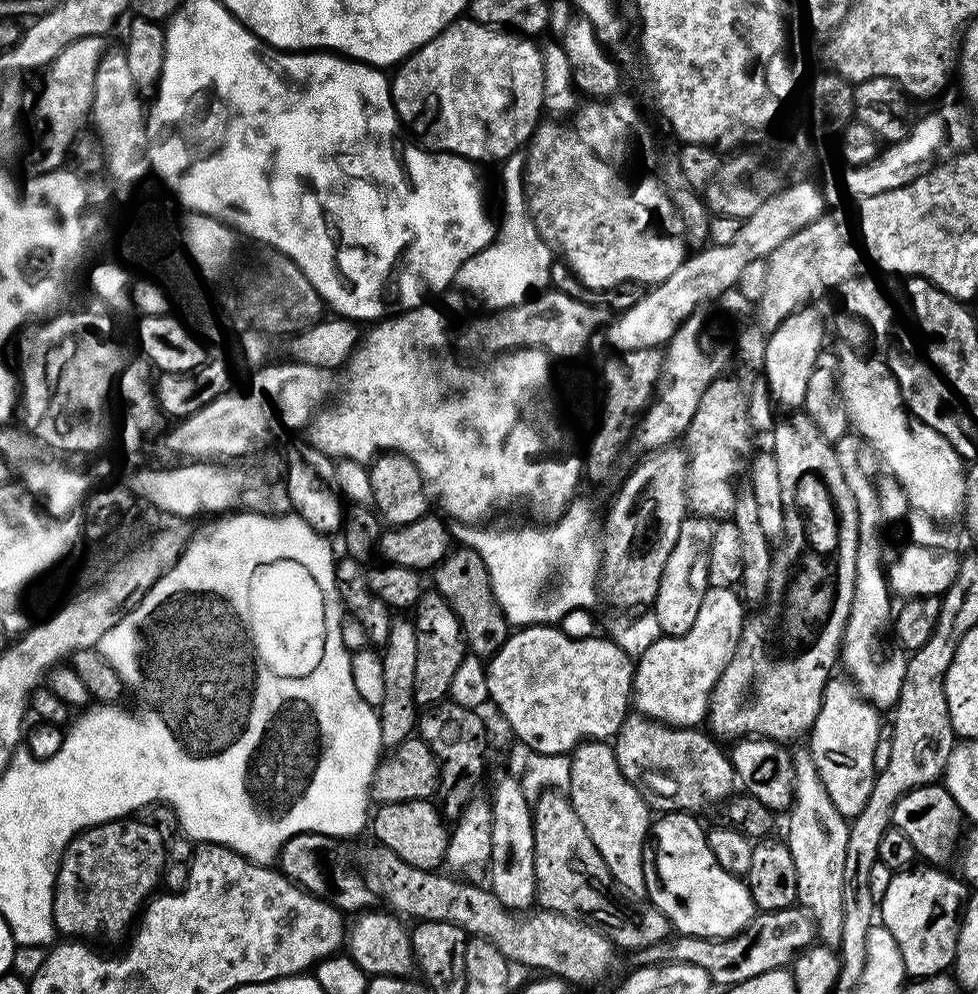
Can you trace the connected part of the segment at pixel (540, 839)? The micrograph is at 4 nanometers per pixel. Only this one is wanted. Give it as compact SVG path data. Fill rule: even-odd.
M547 790L535 797L532 829L536 904L540 908L549 908L551 912L597 928L617 949L648 948L669 939L669 922L655 904L640 904L644 902L633 902L628 898L619 900L604 889L604 884L613 883L612 875L608 873L606 862L602 862L598 850L594 850L594 842L590 842L586 826L582 826L578 814L574 814L572 801L565 793Z

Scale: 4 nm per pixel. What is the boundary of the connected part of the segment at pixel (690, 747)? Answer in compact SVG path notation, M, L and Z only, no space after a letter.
M639 714L624 721L614 737L616 761L622 774L644 795L649 809L657 813L699 813L699 808L719 805L733 795L738 772L717 741L699 727L674 728Z

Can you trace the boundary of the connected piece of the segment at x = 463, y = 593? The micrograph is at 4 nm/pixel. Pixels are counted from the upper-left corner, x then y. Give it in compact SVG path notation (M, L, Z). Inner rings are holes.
M457 547L448 553L445 560L436 565L434 575L436 575L435 591L440 592L442 598L446 598L450 610L454 610L464 631L467 651L473 656L491 658L508 640L510 625L494 598L488 581L488 571L482 558L478 558L473 548Z

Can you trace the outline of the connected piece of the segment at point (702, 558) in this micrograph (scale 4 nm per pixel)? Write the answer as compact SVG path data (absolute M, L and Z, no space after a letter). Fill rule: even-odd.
M686 518L678 530L674 550L666 558L666 570L662 570L662 582L658 586L654 615L665 636L681 636L694 626L702 598L708 592L708 543L712 537L713 525L704 518Z

